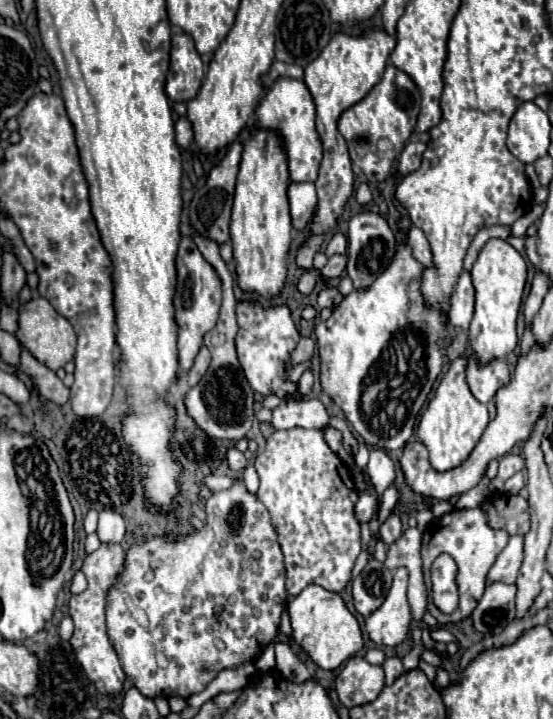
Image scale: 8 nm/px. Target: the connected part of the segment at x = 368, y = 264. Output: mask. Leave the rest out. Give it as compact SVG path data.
M361 212L349 220L349 244L347 244L347 274L357 290L369 288L391 264L397 252L397 238L387 220L375 212Z

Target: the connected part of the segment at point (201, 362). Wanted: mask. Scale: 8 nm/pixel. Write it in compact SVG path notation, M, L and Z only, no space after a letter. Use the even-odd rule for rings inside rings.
M201 346L199 354L197 354L197 358L195 358L195 364L193 364L191 370L189 370L189 386L195 386L195 384L203 378L203 374L205 374L207 368L209 368L209 364L211 364L211 354L209 354L207 346Z

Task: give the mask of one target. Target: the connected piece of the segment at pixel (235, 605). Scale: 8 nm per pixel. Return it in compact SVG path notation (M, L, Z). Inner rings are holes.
M237 478L233 488L217 492L215 496L209 498L205 530L197 530L195 534L179 538L179 540L167 540L165 536L163 538L141 538L129 548L127 560L125 560L125 570L121 572L119 584L109 592L107 630L109 630L109 638L115 646L115 650L119 654L123 672L133 680L133 686L137 686L143 696L155 698L157 694L161 694L161 696L175 694L175 696L187 698L195 692L201 692L217 676L219 670L235 668L239 664L247 664L247 662L255 660L257 652L261 654L265 650L265 646L269 642L273 642L273 638L277 634L279 616L281 616L285 600L287 600L287 590L285 590L283 554L281 554L281 548L279 548L279 542L277 542L277 534L275 534L275 530L269 522L269 512L265 510L265 506L261 506L261 502L257 500L255 494L247 492L247 488L243 486L243 480Z

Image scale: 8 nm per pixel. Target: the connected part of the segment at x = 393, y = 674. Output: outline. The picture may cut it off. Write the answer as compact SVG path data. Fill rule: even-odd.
M397 656L387 658L387 660L385 660L385 664L383 664L383 670L385 674L385 684L387 684L387 686L389 686L389 684L393 684L393 682L395 682L395 678L400 676L404 671L403 664Z

